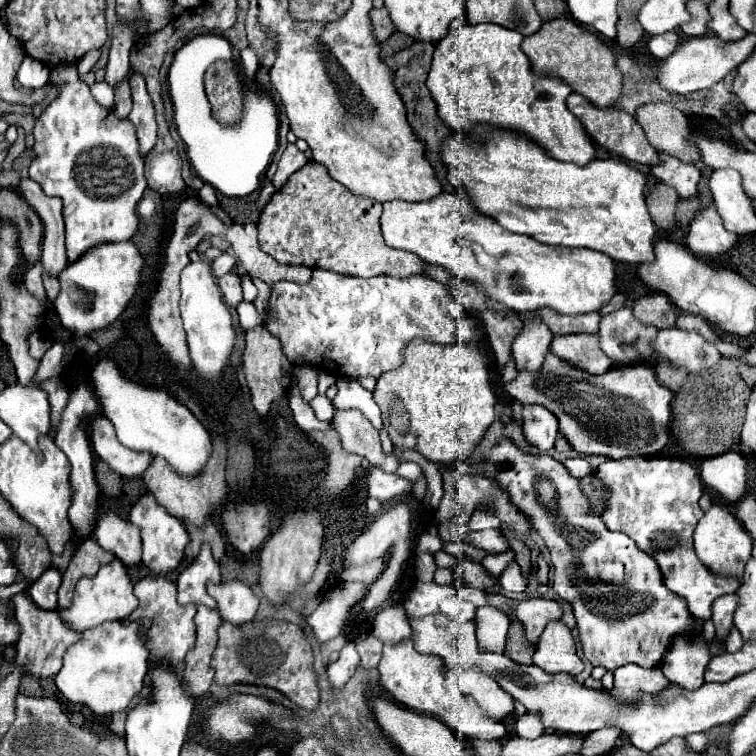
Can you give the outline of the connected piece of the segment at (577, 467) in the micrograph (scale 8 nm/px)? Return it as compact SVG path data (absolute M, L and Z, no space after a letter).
M568 458L568 460L564 460L564 466L566 466L566 470L574 476L574 478L582 478L582 476L586 476L586 474L590 474L592 470L590 470L590 464L584 460L584 458Z

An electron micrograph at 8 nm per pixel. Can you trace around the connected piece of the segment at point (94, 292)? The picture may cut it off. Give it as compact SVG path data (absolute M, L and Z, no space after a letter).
M132 242L96 244L96 248L84 252L76 262L70 262L58 274L60 294L54 302L62 324L78 336L86 336L114 322L138 288L142 264L144 260Z

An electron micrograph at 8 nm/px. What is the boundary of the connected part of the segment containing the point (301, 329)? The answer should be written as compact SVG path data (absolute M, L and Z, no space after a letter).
M316 268L310 282L276 282L272 286L270 298L274 320L268 324L268 330L280 338L284 354L292 364L322 364L336 372L340 378L358 378L372 376L378 378L382 372L396 368L402 362L402 348L414 340L424 338L436 344L456 344L456 342L476 342L480 332L474 320L456 304L448 294L448 288L428 276L416 274L406 278L394 276L376 276L376 278L352 278L342 276L332 270Z

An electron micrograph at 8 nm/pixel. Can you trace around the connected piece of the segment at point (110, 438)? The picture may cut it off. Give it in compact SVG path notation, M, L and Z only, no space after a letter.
M96 416L90 426L90 440L94 452L110 464L110 468L124 476L124 478L140 478L144 476L146 468L152 464L152 456L146 452L136 452L130 448L124 448L120 440L116 440L116 430L112 428L112 422L104 416Z

